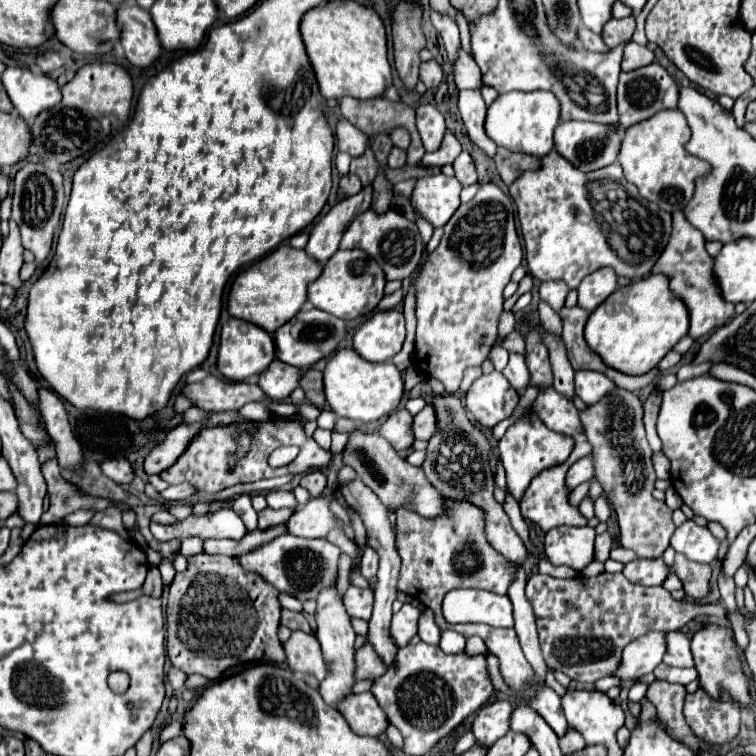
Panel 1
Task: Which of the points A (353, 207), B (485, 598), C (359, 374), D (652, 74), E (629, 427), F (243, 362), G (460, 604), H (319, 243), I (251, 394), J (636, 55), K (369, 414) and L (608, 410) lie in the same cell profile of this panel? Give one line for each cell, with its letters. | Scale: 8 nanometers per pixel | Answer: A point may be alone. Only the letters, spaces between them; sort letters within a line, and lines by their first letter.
A H
B G
C K
D
E L
F
I
J

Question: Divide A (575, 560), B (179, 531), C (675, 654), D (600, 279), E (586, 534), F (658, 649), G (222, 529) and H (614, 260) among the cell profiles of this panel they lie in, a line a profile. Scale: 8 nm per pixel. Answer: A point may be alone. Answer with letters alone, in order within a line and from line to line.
A E
B G
C
D
F
H

